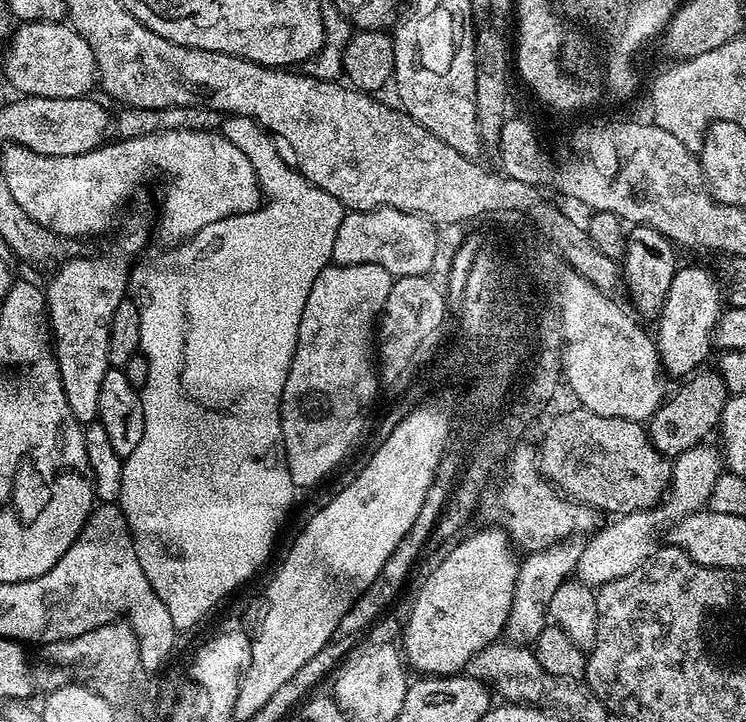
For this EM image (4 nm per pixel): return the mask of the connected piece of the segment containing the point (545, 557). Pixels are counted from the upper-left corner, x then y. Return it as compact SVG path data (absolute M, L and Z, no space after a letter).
M569 538L538 552L529 552L519 561L514 582L514 598L510 602L510 614L503 631L503 635L511 643L528 646L536 641L538 634L542 634L550 620L550 598L554 598L554 590L558 590L558 586L575 573L584 545L583 539Z

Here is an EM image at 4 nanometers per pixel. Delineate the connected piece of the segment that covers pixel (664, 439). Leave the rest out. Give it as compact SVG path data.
M700 370L691 378L685 379L684 384L676 393L669 395L661 404L658 411L647 421L648 436L652 445L665 458L675 458L682 455L686 450L705 443L708 435L717 431L720 416L724 412L724 405L730 399L730 393L724 386L715 371L704 372Z

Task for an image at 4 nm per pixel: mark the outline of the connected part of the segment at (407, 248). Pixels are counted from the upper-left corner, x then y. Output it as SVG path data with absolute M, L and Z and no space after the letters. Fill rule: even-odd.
M376 208L372 212L349 211L338 226L331 263L342 266L377 264L393 278L428 276L436 264L436 236L432 231L433 225L425 217L397 208Z

